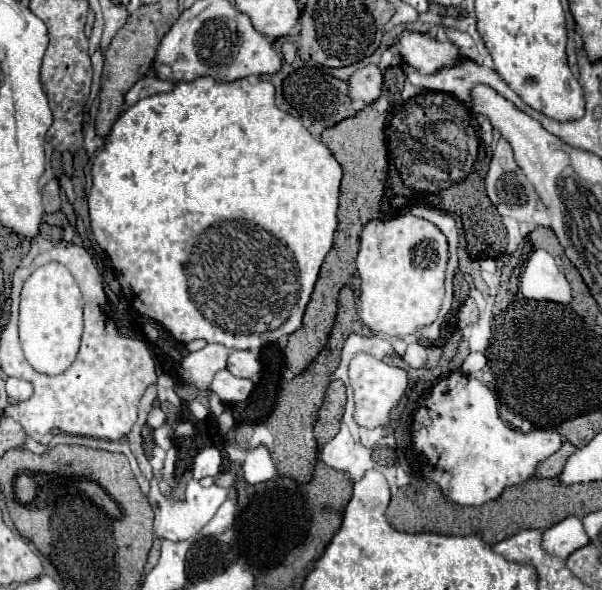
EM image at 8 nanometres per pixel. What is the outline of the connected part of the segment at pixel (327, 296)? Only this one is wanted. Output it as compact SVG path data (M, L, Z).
M372 105L358 111L354 117L348 117L346 121L340 121L338 125L326 129L322 133L322 143L332 151L332 155L342 165L344 177L342 177L342 189L340 189L340 207L338 207L338 229L334 233L334 247L326 255L314 293L310 297L310 303L306 305L302 327L296 329L288 345L284 349L286 365L288 369L298 375L302 373L312 359L320 353L320 349L326 345L326 339L330 335L330 329L336 319L336 299L338 291L356 279L356 255L360 245L360 233L370 219L380 217L380 199L384 195L384 183L388 173L388 149L386 149L386 137L384 137L384 123L386 115L378 113Z

